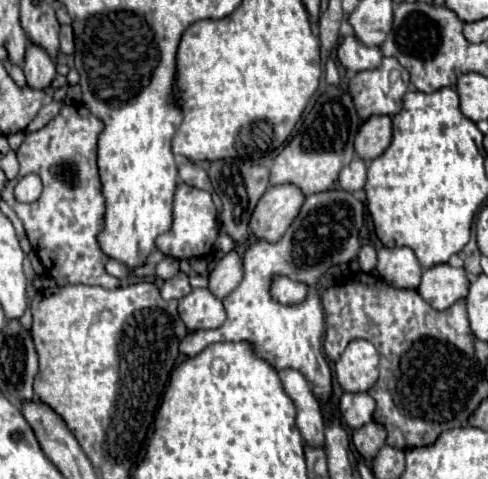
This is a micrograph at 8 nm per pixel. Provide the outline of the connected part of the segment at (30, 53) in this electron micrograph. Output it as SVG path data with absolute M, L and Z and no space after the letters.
M29 42L27 46L25 60L23 60L23 72L31 88L47 88L57 74L55 64L49 58L49 54L33 42Z

